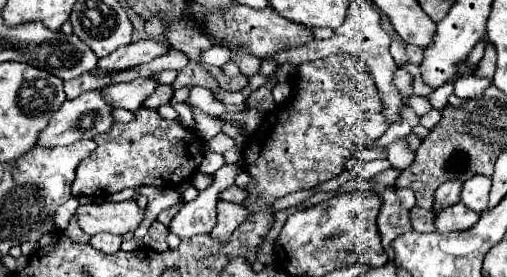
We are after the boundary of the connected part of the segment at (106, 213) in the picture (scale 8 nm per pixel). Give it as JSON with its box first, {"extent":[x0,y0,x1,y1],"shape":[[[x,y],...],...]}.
{"extent":[76,200,146,236],"shape":[[[126,200],[118,204],[88,202],[76,210],[80,228],[90,236],[100,232],[110,232],[118,236],[124,236],[126,232],[134,232],[142,222],[144,212],[146,210],[140,208],[136,200]]]}

